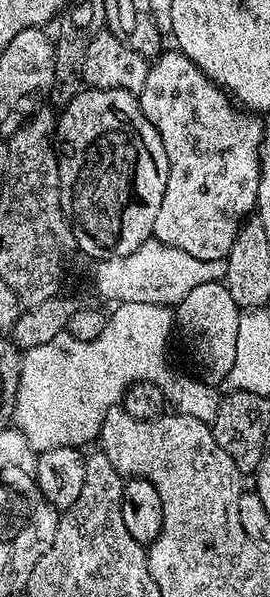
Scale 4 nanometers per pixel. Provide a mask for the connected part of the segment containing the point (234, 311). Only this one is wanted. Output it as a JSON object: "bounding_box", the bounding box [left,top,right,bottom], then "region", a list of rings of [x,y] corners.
{"bounding_box":[174,282,241,385],"region":[[[222,282],[197,285],[174,308],[178,334],[183,334],[195,363],[199,366],[198,374],[202,382],[219,385],[226,380],[233,367],[237,352],[237,327],[241,309],[229,297],[229,289]]]}

